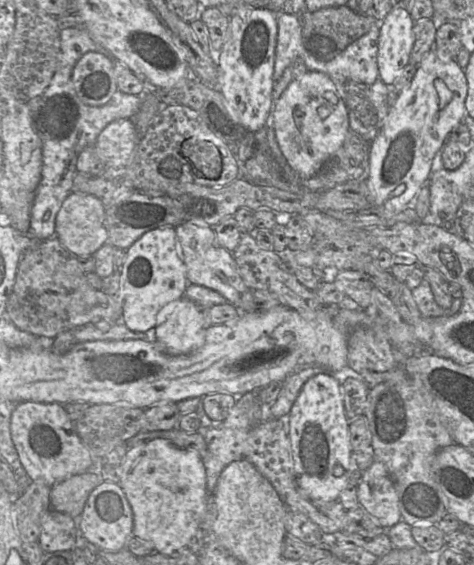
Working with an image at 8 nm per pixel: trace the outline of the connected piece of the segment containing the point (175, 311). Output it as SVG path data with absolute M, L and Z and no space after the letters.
M183 297L165 305L157 314L156 343L173 356L188 355L204 344L203 310Z

